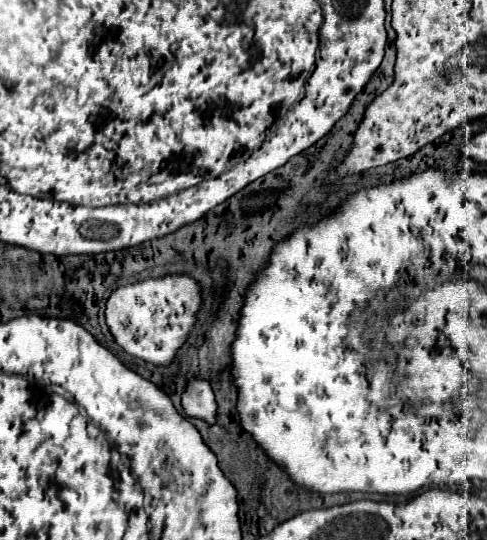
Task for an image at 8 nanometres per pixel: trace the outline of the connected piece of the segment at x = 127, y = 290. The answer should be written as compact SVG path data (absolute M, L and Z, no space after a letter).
M167 275L161 279L147 279L135 285L121 287L111 293L105 309L107 325L115 341L131 355L167 365L175 351L183 345L195 313L199 309L199 285L187 275Z

